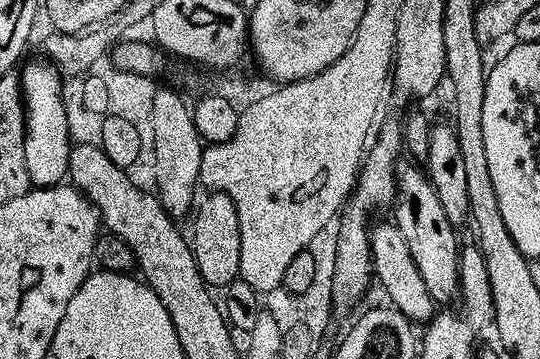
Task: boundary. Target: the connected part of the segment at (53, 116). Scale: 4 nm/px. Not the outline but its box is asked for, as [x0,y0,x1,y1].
[21,63,73,188]

